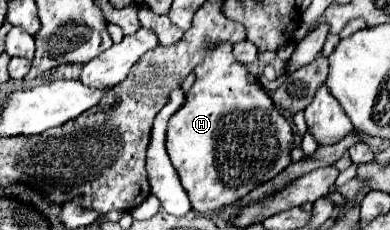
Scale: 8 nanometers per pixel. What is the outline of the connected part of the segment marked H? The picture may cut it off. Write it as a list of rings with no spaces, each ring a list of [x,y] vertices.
[[[216,44],[212,52],[194,68],[194,76],[196,80],[186,92],[182,108],[168,122],[166,148],[192,208],[196,212],[208,214],[208,210],[220,210],[238,202],[244,198],[244,194],[256,188],[256,184],[268,182],[290,164],[292,128],[276,110],[268,94],[258,86],[256,76],[232,56],[232,44]]]

